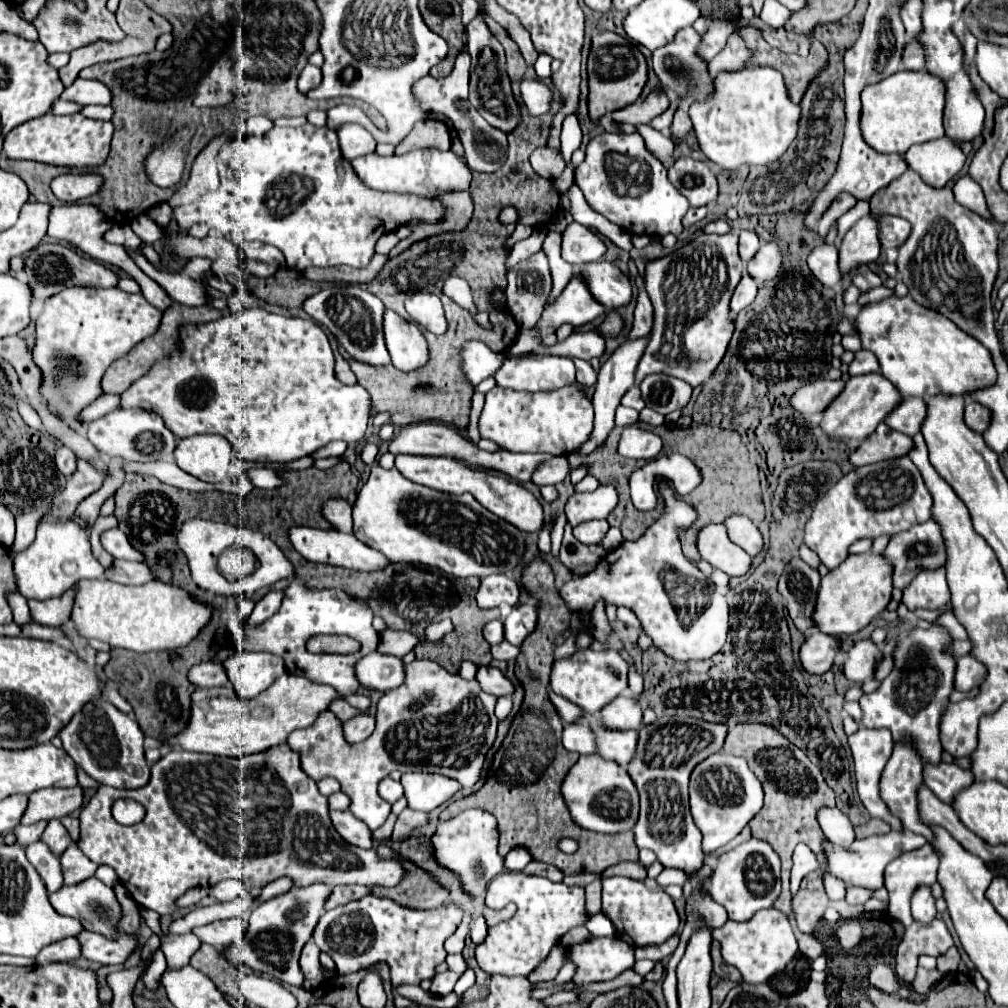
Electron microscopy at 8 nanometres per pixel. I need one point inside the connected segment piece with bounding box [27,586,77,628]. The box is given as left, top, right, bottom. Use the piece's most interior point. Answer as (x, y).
(55, 612)

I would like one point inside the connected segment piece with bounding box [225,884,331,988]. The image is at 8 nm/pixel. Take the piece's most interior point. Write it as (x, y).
(278, 928)

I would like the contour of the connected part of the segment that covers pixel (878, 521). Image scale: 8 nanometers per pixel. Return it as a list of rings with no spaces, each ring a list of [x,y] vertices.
[[[907,456],[855,468],[817,502],[813,516],[805,526],[805,544],[817,552],[829,570],[833,570],[849,556],[849,546],[855,540],[897,534],[915,524],[927,522],[931,518],[931,506],[933,498],[925,488],[921,472]]]

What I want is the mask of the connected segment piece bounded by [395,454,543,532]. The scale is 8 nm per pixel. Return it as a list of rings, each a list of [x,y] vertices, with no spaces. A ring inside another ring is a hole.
[[[399,454],[395,458],[395,466],[407,480],[411,480],[415,484],[423,484],[427,488],[433,488],[433,490],[439,490],[445,494],[465,494],[465,492],[473,494],[477,498],[477,502],[481,502],[487,510],[491,510],[499,518],[507,520],[509,524],[517,526],[519,530],[539,532],[543,526],[543,508],[541,508],[539,500],[529,490],[525,490],[523,486],[519,486],[517,482],[513,482],[507,476],[495,476],[485,470],[475,470],[475,468],[463,464],[461,460],[447,458],[447,456],[437,458],[437,456]]]

